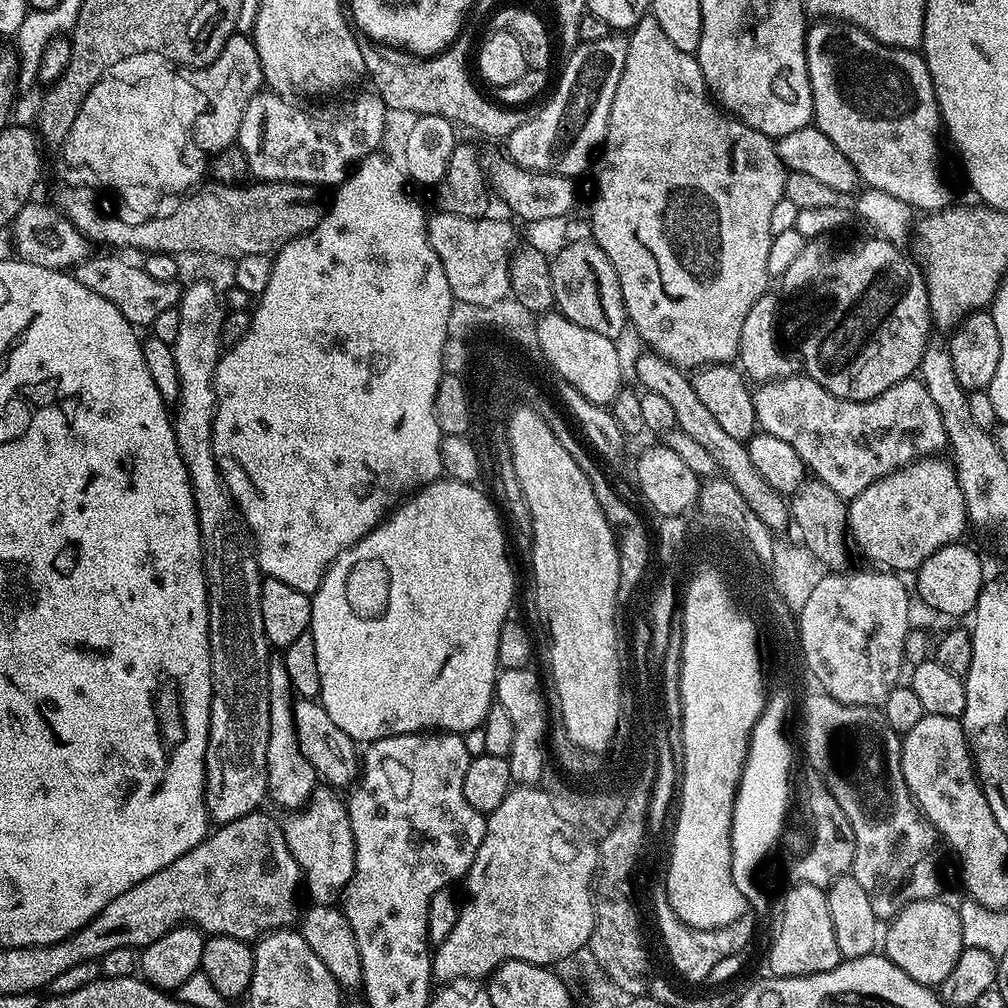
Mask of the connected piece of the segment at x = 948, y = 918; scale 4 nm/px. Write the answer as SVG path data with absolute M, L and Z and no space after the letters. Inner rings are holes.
M940 899L912 900L903 905L887 921L882 932L883 955L894 962L898 970L910 974L914 982L929 986L939 986L944 981L946 974L954 970L954 962L958 962L958 954L965 947L957 909Z

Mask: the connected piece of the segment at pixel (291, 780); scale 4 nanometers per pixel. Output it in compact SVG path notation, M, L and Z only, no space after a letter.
M274 658L269 661L267 678L270 694L270 733L267 739L268 796L278 805L288 808L287 811L299 811L307 805L315 793L318 777L314 768L306 762L298 744L297 727L294 726L293 716L294 693L283 659Z

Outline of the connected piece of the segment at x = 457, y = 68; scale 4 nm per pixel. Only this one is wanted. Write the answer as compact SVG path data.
M453 42L438 56L421 58L410 56L401 52L398 56L392 56L396 49L383 46L362 47L362 62L367 79L372 79L371 87L377 96L384 101L387 109L410 110L419 114L438 114L445 116L457 126L465 124L492 140L503 141L511 132L518 130L518 126L528 122L531 111L516 106L505 106L498 102L487 100L478 89L472 85L468 77L470 72L470 56L464 53L464 44Z

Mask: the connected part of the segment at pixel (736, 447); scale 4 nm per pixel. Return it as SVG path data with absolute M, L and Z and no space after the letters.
M644 350L644 353L636 360L636 376L640 379L641 386L639 385L639 387L644 392L662 394L662 398L666 398L666 402L670 402L670 407L674 410L676 427L681 428L686 434L690 434L690 438L697 440L710 453L713 465L719 471L720 468L724 471L721 472L723 479L729 480L734 486L734 490L738 490L738 494L742 494L742 498L746 498L746 506L750 506L750 510L754 510L754 514L758 514L758 518L762 518L762 522L766 522L766 526L773 530L784 528L787 524L789 527L789 501L781 493L774 491L770 482L766 482L766 478L762 478L762 474L758 474L758 466L754 466L754 462L750 462L747 443L726 434L724 427L710 415L710 410L706 410L706 405L698 398L698 394L694 394L691 379L680 368L658 353Z

